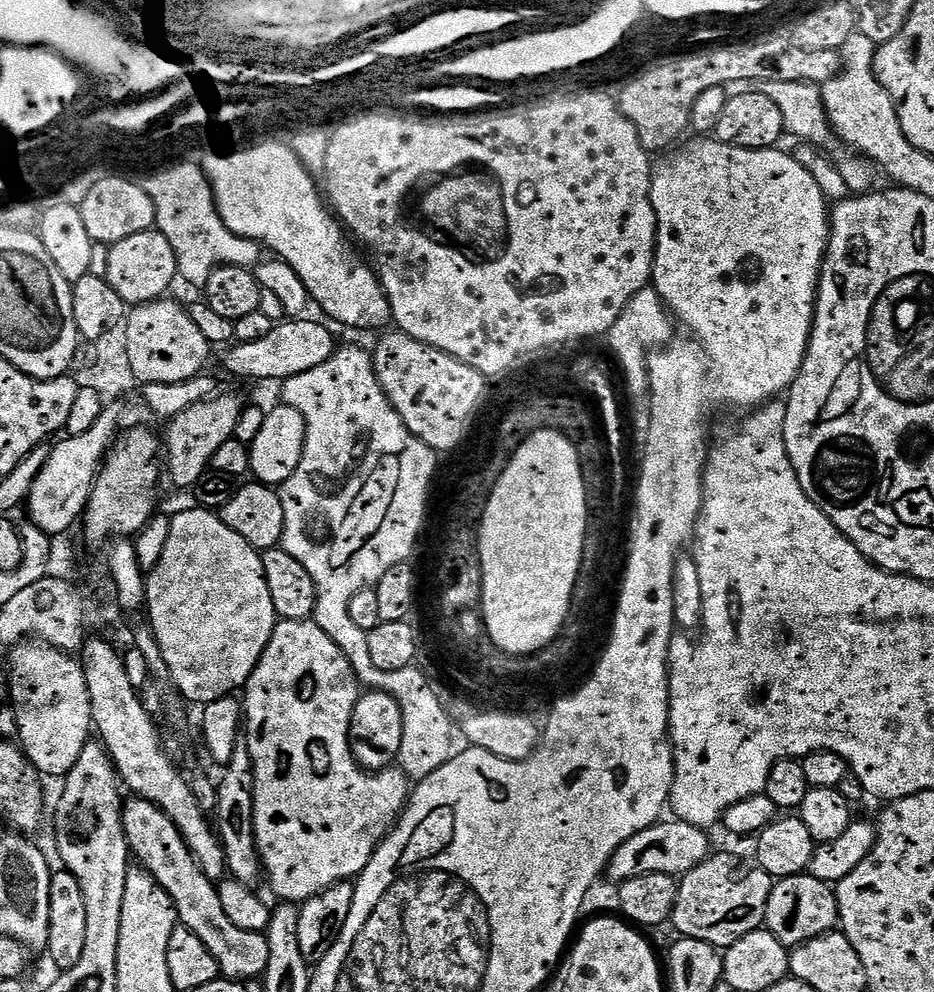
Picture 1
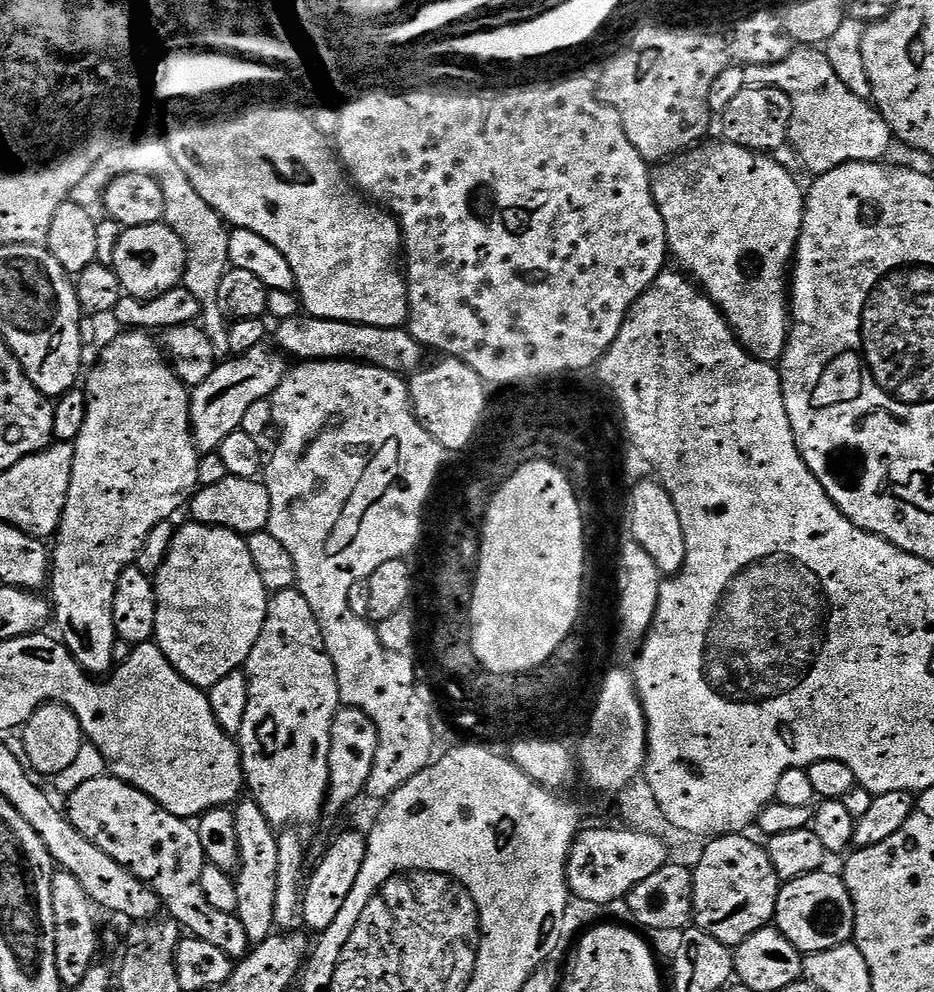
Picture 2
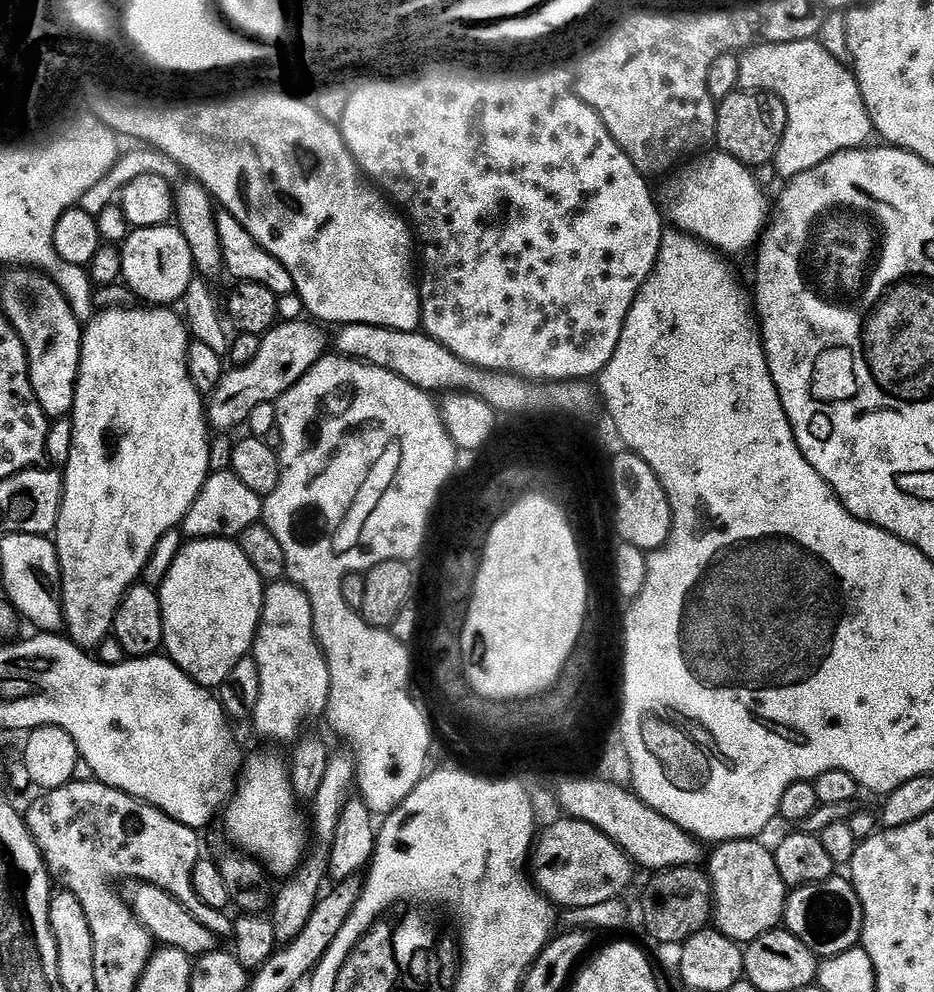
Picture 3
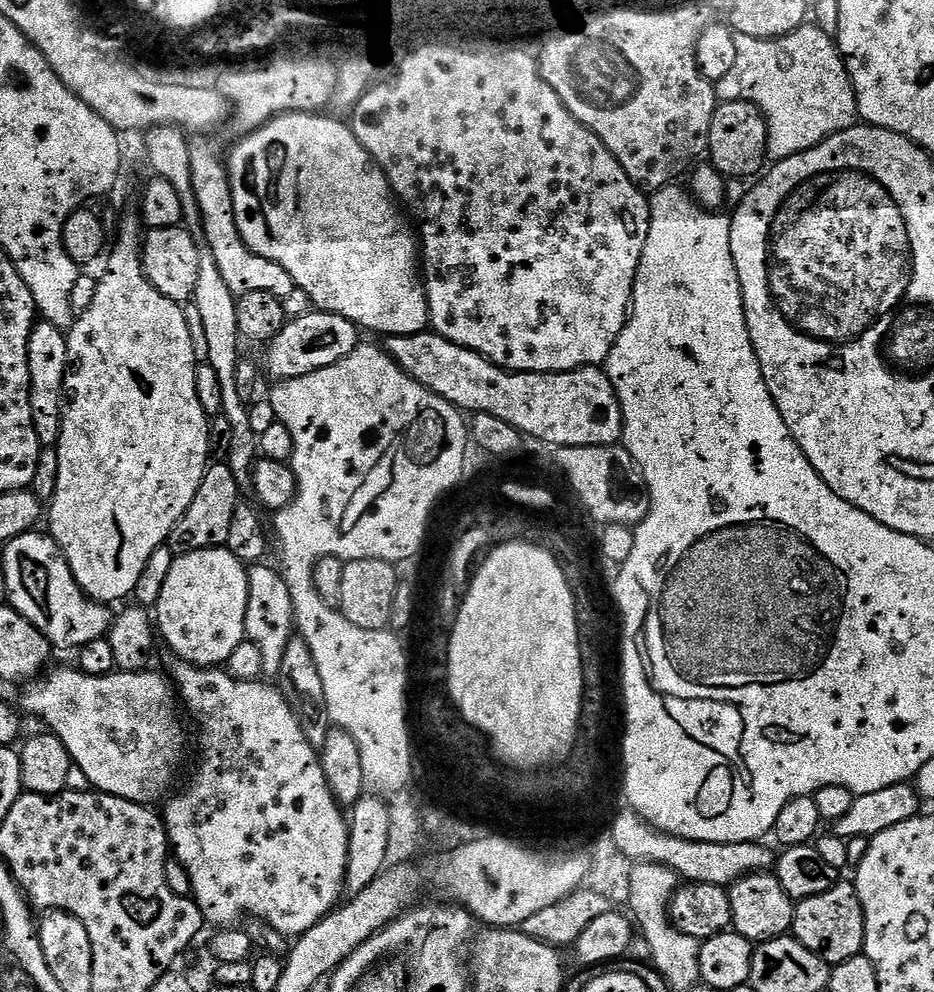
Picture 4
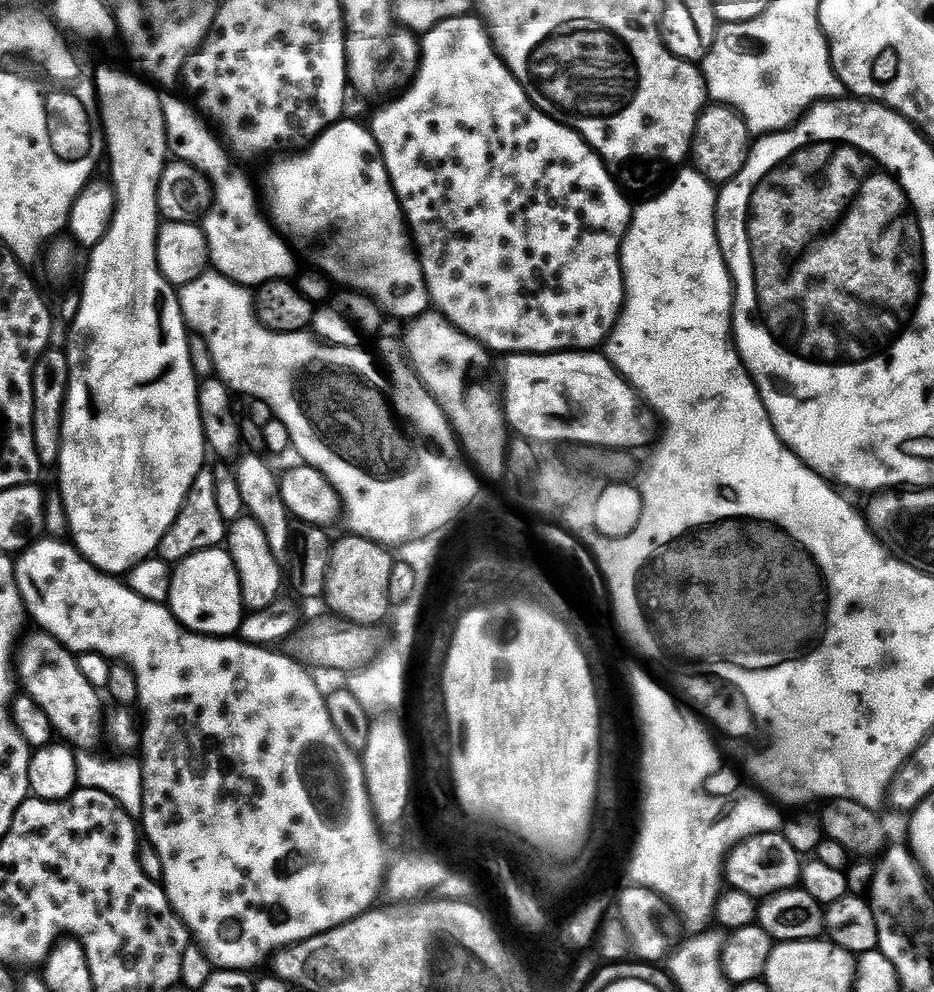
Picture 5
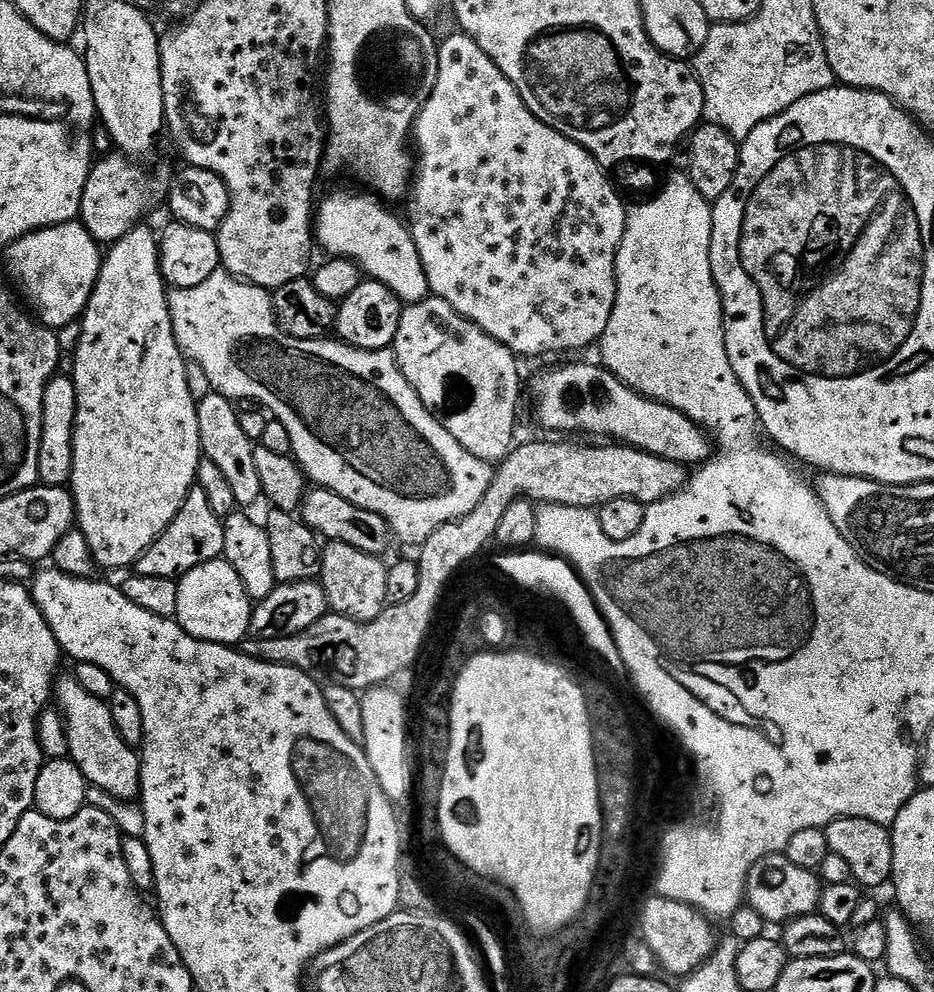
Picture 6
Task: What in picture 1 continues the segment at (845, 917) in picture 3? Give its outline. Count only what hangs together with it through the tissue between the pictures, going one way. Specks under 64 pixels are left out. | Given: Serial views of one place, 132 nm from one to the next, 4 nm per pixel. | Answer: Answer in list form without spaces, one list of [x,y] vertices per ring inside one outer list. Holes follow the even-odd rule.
[[[801,874],[781,876],[773,883],[764,911],[763,927],[772,932],[785,948],[791,950],[807,940],[824,936],[833,931],[839,922],[840,907],[836,901],[836,890],[829,881],[819,880],[811,874]]]

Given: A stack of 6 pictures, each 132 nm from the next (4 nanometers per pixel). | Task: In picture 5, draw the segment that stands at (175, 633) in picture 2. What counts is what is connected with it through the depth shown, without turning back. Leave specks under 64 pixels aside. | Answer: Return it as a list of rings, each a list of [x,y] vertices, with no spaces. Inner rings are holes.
[[[223,547],[202,550],[198,554],[186,557],[175,565],[170,586],[170,598],[167,603],[176,615],[176,621],[196,633],[209,638],[232,638],[241,631],[246,619],[246,609],[238,570],[232,556]]]

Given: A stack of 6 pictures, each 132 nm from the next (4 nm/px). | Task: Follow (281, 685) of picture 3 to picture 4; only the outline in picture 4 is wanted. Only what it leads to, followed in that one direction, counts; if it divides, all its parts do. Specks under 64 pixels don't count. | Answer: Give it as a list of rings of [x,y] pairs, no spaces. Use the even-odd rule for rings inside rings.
[[[267,563],[253,564],[248,568],[248,605],[246,606],[246,622],[244,635],[246,640],[254,643],[261,651],[263,675],[272,678],[280,672],[283,664],[283,655],[286,654],[287,644],[294,638],[296,625],[296,611],[290,598],[290,590],[286,586],[283,575],[272,568],[267,568]]]

